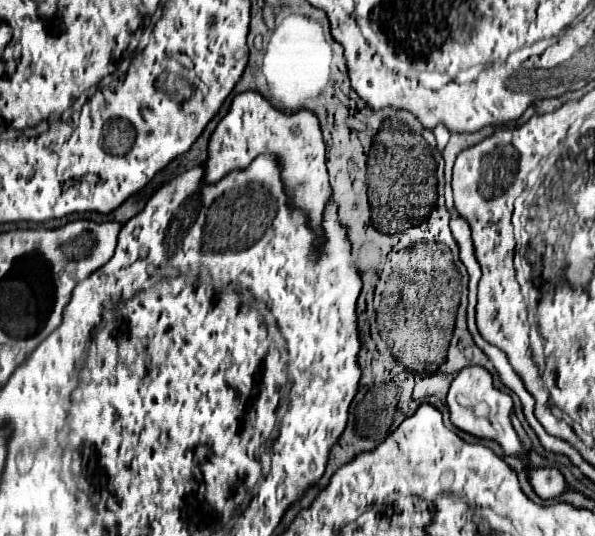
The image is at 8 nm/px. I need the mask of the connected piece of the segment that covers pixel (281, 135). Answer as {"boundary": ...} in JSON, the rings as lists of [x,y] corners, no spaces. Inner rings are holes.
{"boundary":[[[259,92],[237,94],[231,102],[231,110],[219,122],[211,136],[209,158],[205,162],[205,180],[213,184],[231,170],[247,168],[255,156],[267,152],[275,154],[283,164],[283,182],[291,196],[291,206],[305,208],[311,226],[319,228],[325,202],[331,196],[331,186],[325,168],[325,144],[319,120],[311,110],[283,114],[281,110],[271,106]]]}

